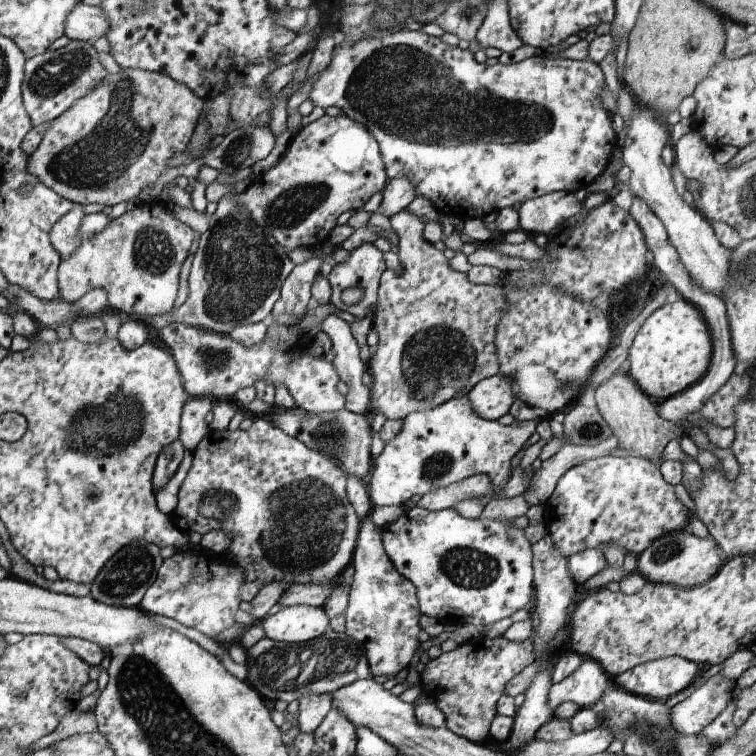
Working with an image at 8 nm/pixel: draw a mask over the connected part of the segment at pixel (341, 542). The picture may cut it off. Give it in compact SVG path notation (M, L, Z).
M266 417L256 418L248 430L236 429L230 431L230 429L211 429L198 442L192 454L194 454L193 463L179 490L177 506L170 515L170 518L183 533L200 532L203 535L206 532L210 532L210 530L224 530L229 535L231 538L230 546L224 551L224 554L228 554L226 558L230 558L231 561L233 560L245 572L245 583L240 594L241 601L252 601L261 592L265 584L272 581L279 581L286 586L290 583L330 585L340 580L342 574L346 574L346 570L350 570L350 566L353 566L354 553L357 552L358 537L361 534L363 520L357 514L353 503L349 501L348 478L344 470L328 454L312 450L312 448L307 447L300 439L286 434L281 427L277 427Z

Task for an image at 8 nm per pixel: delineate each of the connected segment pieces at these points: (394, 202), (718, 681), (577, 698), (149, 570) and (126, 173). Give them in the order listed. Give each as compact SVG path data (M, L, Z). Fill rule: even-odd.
M407 178L388 180L381 193L383 199L377 212L388 218L406 211L408 204L417 197L414 186Z
M719 674L690 694L684 701L676 704L669 712L674 730L683 735L698 735L709 725L732 700L735 681L725 679Z
M584 659L578 670L549 690L548 704L555 709L566 701L575 702L580 709L592 707L610 688L611 679L599 662Z
M146 539L130 542L120 552L110 557L108 564L104 566L96 580L90 584L89 595L105 605L140 608L145 594L157 580L157 570L164 560L160 557L160 550L158 545L148 542Z
M122 69L119 74L110 73L100 86L75 100L55 120L42 136L41 144L30 155L28 171L74 204L97 202L112 207L132 198L137 200L144 186L152 183L156 185L156 180L170 168L168 160L185 152L200 121L205 101L201 95L174 80L169 74L142 69Z

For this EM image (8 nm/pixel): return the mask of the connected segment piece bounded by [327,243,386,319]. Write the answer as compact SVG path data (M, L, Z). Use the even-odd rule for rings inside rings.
M366 243L354 249L350 253L350 257L345 262L341 262L331 268L327 278L331 284L333 293L331 296L331 302L343 311L350 312L354 316L358 316L359 319L364 317L372 317L376 311L377 304L377 290L381 280L381 274L385 272L383 253L376 249L372 243ZM350 286L358 286L364 290L364 296L360 302L348 306L342 302L342 292Z

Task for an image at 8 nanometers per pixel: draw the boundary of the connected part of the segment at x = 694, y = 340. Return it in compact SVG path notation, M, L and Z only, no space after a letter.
M680 298L674 303L666 302L644 321L638 334L634 337L628 353L630 369L627 374L635 378L637 385L642 387L642 390L649 394L650 398L655 398L656 401L661 403L667 398L680 394L688 387L698 383L708 370L712 353L713 340L711 330L704 315L690 301Z

